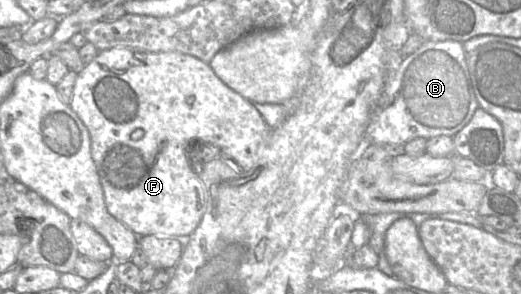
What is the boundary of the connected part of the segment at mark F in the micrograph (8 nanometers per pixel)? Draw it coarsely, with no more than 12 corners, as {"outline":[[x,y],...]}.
{"outline":[[110,48],[77,74],[108,212],[189,238],[194,141],[235,171],[271,130],[208,63]]}

